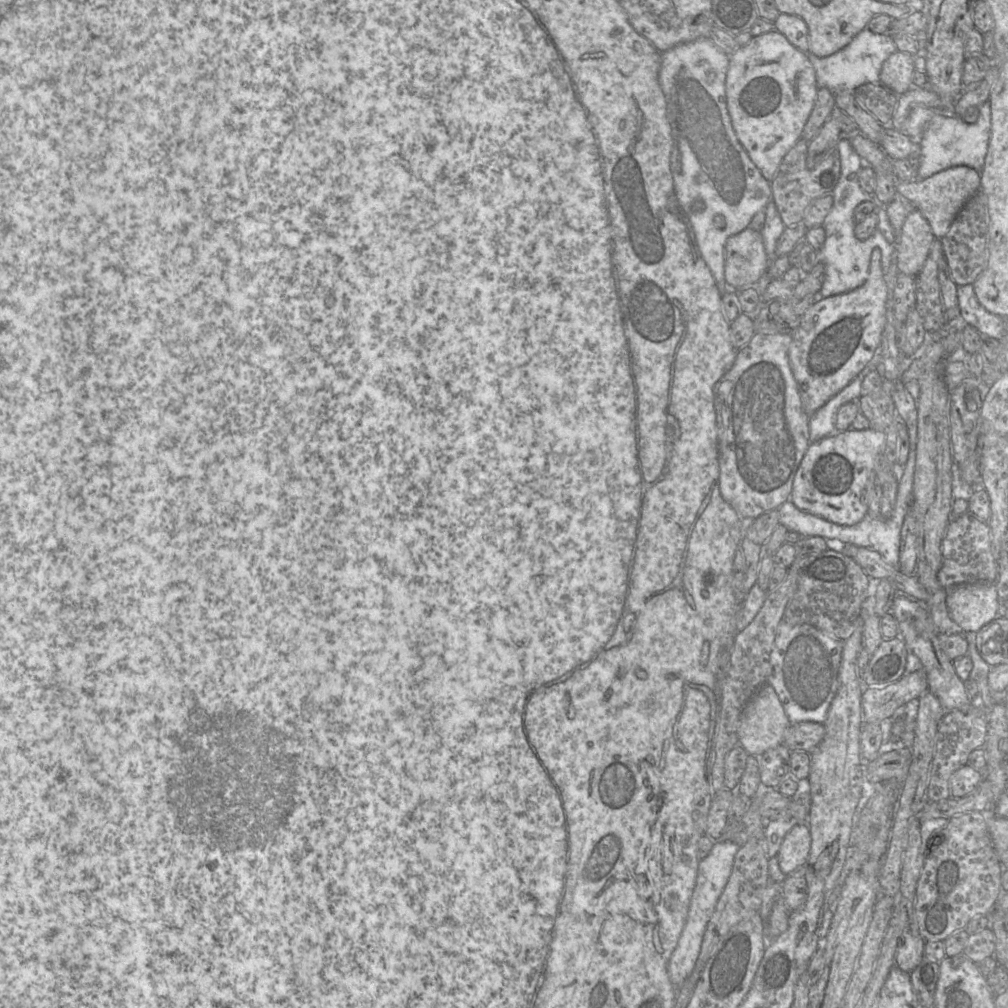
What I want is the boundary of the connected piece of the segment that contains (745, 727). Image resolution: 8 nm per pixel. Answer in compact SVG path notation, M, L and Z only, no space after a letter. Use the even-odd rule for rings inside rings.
M765 683L747 702L738 727L739 745L749 755L760 756L768 749L783 745L786 729L791 725L774 688Z

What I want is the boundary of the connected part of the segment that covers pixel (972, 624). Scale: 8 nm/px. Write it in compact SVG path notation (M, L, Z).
M964 583L945 589L949 615L962 633L976 633L982 626L999 617L995 584Z

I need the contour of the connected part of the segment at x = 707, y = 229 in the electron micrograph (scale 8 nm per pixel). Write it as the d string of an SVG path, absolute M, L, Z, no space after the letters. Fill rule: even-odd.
M699 38L661 52L658 73L671 129L674 194L690 221L698 249L721 295L731 289L724 275L727 239L749 227L754 215L764 210L771 199L771 183L751 161L732 126L726 98L728 67L729 55L710 38ZM758 190L762 191L761 196L757 196ZM695 200L703 201L703 210L692 209ZM717 214L725 218L723 229L714 225Z

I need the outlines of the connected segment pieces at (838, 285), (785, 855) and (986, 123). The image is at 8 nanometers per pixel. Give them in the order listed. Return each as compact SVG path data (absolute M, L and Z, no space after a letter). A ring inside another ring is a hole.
M841 138L837 143L837 149L840 155L841 172L839 180L832 191L834 204L822 224L826 239L824 245L818 251L818 256L819 262L822 262L825 266L826 275L822 287L817 294L818 297L839 295L862 286L868 277L871 253L874 248L879 248L881 251L883 275L887 273L895 258L895 245L889 243L878 229L866 240L862 241L855 237L854 209L864 201L876 202L876 200L873 194L868 194L860 187L857 174L865 164L853 149L849 140Z
M806 823L795 825L784 837L778 852L779 867L787 875L806 866L811 847L811 836Z
M989 101L984 102L978 107L979 117L973 124L965 123L960 116L955 115L952 107L942 107L942 109L933 110L937 110L937 112L927 123L920 139L919 166L916 179L926 179L942 170L954 166L968 166L980 173L984 166L990 140L991 111Z

